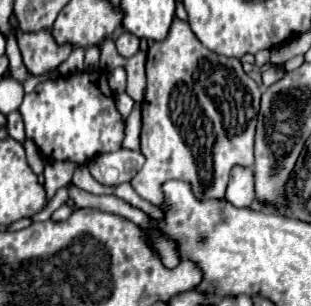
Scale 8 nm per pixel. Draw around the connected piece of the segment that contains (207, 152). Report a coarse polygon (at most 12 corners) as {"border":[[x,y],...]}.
{"border":[[174,19],[148,49],[132,187],[224,199],[260,85]]}

